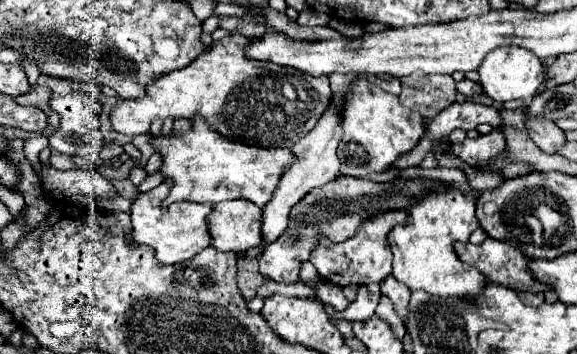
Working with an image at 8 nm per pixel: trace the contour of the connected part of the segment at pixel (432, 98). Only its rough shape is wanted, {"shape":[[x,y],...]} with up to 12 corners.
{"shape":[[407,75],[403,107],[435,119],[455,103],[449,75]]}

